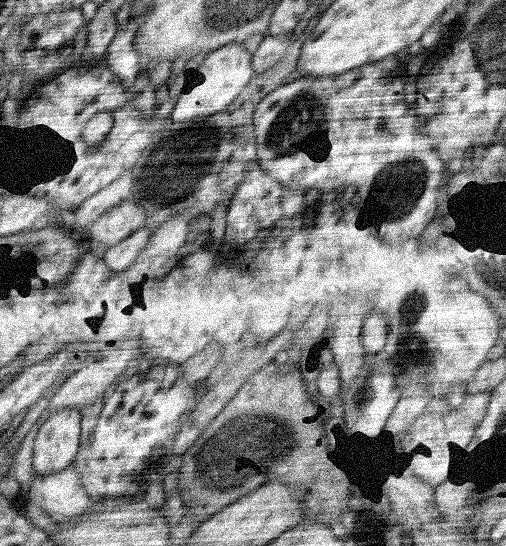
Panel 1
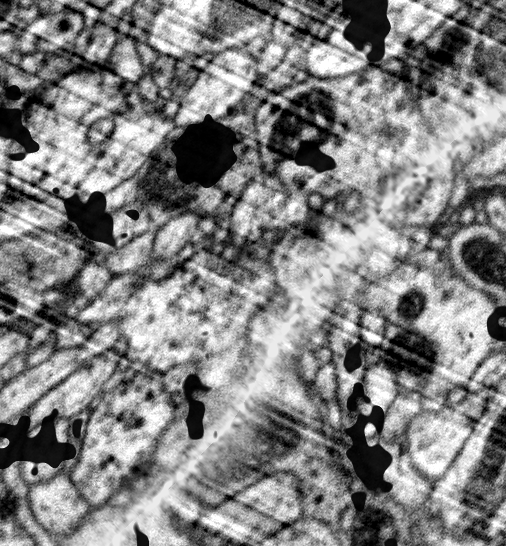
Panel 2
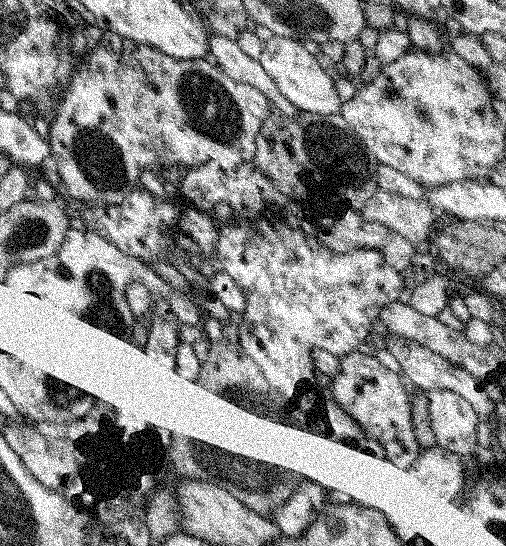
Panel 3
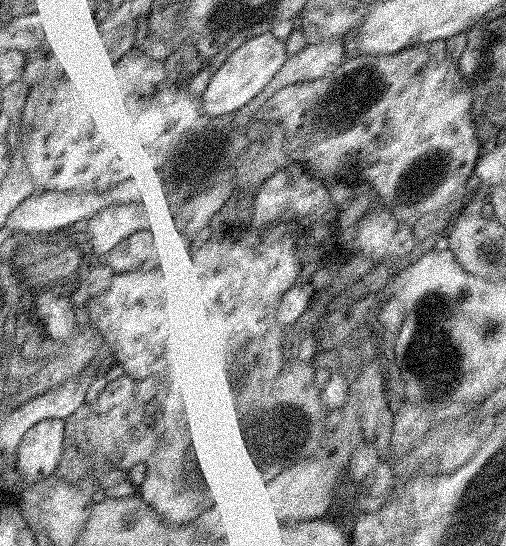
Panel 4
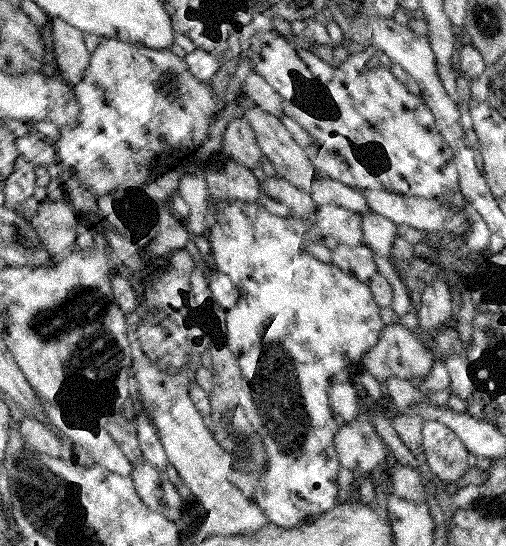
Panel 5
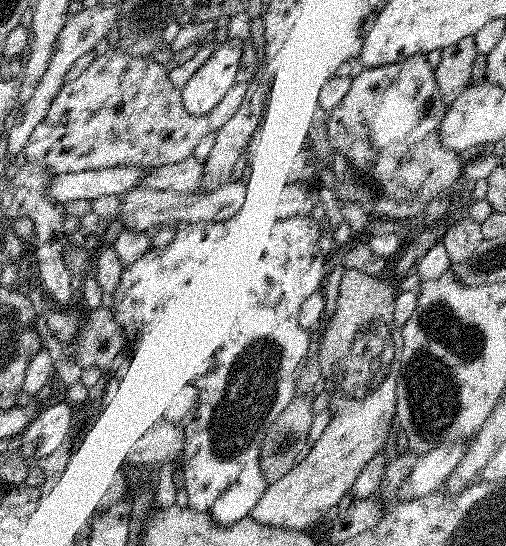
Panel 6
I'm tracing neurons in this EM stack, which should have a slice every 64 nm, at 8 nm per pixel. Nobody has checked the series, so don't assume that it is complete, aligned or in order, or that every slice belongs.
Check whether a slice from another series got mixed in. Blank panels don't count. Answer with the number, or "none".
none

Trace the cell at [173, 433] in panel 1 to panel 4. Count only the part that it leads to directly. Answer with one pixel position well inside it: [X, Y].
[118, 411]

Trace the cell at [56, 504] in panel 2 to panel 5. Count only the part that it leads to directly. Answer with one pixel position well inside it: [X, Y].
[410, 526]

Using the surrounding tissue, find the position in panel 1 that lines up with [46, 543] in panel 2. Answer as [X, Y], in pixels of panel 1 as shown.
[57, 535]

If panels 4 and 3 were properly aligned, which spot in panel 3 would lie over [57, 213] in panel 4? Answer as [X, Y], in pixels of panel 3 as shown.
[462, 202]

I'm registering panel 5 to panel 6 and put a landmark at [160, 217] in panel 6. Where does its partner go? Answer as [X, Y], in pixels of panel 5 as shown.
[332, 233]

